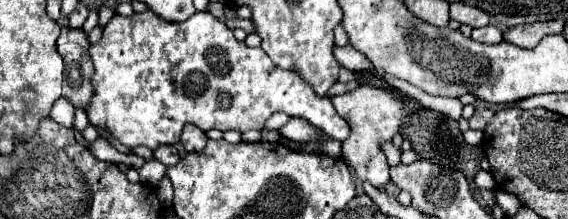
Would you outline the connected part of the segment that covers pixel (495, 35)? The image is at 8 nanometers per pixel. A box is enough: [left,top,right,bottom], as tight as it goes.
[472,26,502,44]

